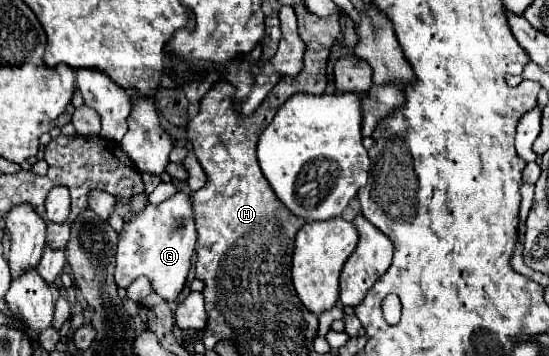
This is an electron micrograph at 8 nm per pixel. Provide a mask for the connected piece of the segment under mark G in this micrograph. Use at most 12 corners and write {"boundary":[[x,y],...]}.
{"boundary":[[182,191],[130,213],[118,235],[116,285],[150,279],[174,301],[196,239]]}

